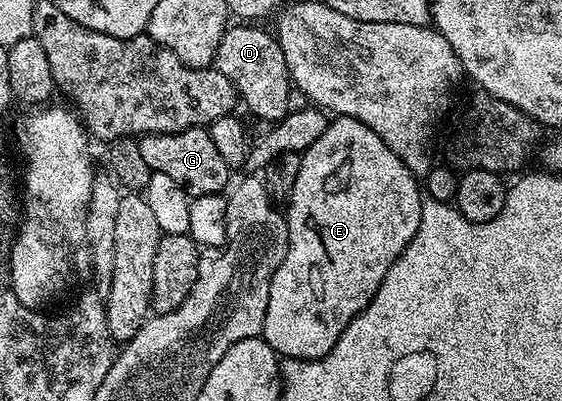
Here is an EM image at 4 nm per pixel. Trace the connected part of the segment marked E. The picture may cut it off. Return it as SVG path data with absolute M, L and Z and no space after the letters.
M336 116L328 120L325 131L321 131L321 139L317 139L317 143L310 145L301 154L299 162L301 171L297 171L297 183L293 183L293 191L286 202L287 209L285 208L289 243L285 251L285 259L281 259L281 267L277 267L277 271L271 277L269 307L265 307L265 323L261 336L269 343L269 347L273 347L273 351L279 354L280 358L292 357L298 361L316 361L329 355L329 351L333 351L341 331L345 331L345 327L349 327L351 320L371 302L373 295L377 295L389 267L393 267L393 263L401 255L401 251L405 251L413 235L417 235L417 227L421 223L421 207L425 197L421 192L420 182L409 171L409 167L405 167L405 163L401 163L401 159L397 159L397 155L389 151L389 147L373 130L352 117Z

